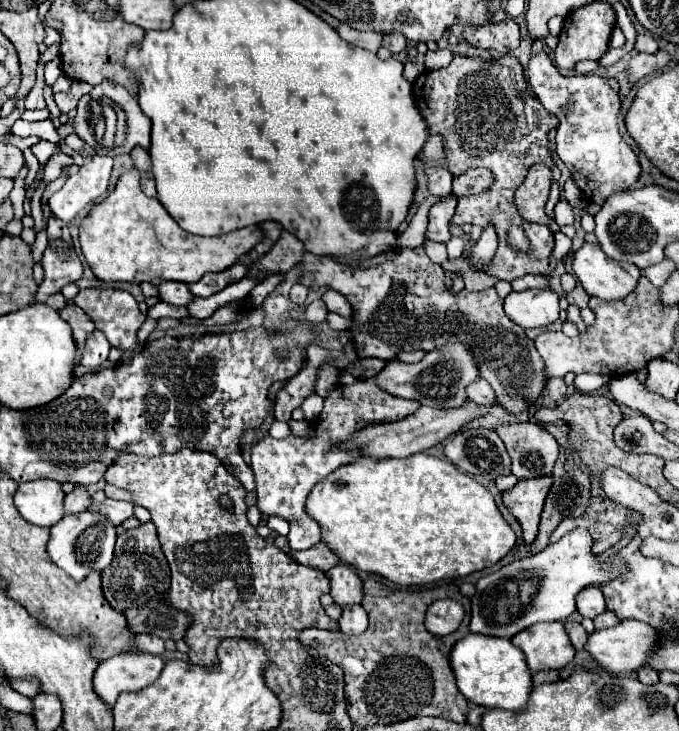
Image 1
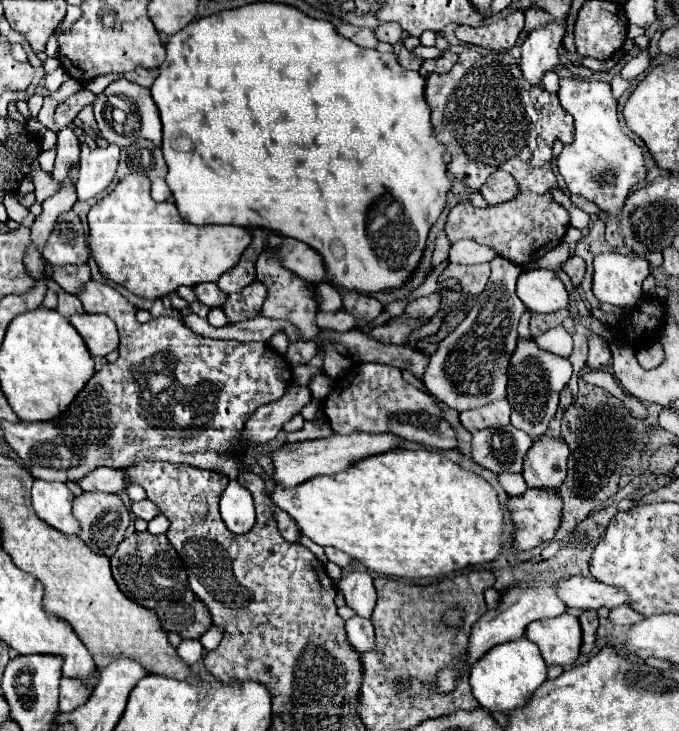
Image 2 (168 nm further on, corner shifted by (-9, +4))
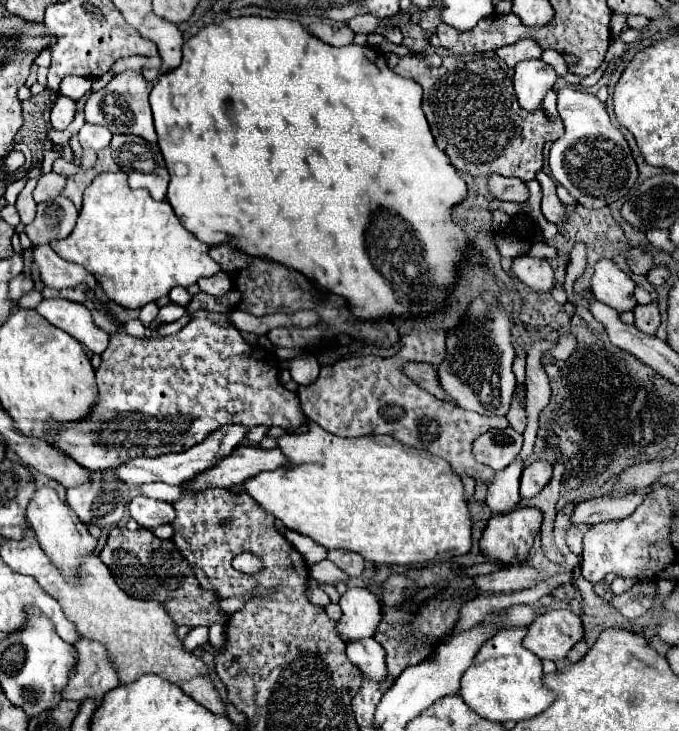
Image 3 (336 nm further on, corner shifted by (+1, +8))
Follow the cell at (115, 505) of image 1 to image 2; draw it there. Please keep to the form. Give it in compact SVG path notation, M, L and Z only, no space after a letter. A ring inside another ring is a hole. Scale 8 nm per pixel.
M142 500L142 502L134 502L132 504L132 512L138 516L138 518L142 518L142 520L146 520L146 522L150 522L154 516L158 516L160 514L160 510L158 510L158 506L154 504L154 502L150 502L150 500Z

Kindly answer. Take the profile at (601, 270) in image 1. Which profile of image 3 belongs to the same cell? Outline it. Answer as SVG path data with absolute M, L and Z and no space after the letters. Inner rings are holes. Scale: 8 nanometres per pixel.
M600 258L596 262L590 278L590 292L596 300L612 306L618 312L634 310L636 306L634 280L610 258Z

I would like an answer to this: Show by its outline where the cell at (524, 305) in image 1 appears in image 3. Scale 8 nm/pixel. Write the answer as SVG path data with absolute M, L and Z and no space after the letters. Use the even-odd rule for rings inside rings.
M518 256L512 264L512 274L526 284L532 292L550 292L554 288L554 270L548 260L538 260L530 256Z

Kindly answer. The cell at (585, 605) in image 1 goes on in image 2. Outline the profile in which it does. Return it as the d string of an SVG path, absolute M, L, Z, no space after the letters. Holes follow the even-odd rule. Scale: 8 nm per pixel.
M572 576L572 578L560 580L556 584L556 592L566 606L580 608L580 610L588 610L588 608L598 610L600 606L616 608L628 602L628 594L624 592L624 588L608 586L584 576Z

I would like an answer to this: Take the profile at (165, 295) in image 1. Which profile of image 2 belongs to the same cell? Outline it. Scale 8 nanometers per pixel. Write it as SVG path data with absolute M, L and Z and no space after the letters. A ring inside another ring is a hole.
M214 282L198 284L198 286L194 286L194 290L196 290L198 300L200 300L202 304L210 306L210 308L214 308L214 306L222 306L222 304L226 302L226 298L228 298L228 294L222 292L222 290L218 288L218 284L214 284Z

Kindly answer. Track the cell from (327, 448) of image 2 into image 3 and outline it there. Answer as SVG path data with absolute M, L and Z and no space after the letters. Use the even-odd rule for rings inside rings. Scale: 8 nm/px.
M244 444L244 446L238 446L230 456L220 460L214 468L198 474L194 482L182 488L194 490L194 492L200 492L206 488L230 488L230 486L242 484L244 480L264 470L276 470L288 464L290 460L282 454L280 448L264 450L258 446Z

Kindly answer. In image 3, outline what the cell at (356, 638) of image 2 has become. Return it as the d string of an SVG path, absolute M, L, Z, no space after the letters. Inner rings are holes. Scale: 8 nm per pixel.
M364 638L364 640L350 640L346 644L346 654L356 664L362 672L366 672L374 680L384 680L386 678L386 662L384 662L384 648L378 646L376 640Z

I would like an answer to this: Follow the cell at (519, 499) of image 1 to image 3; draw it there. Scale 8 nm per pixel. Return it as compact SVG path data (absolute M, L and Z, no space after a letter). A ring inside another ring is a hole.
M518 506L510 512L504 512L504 514L494 514L490 520L488 520L488 526L480 538L480 550L484 556L488 556L490 560L496 560L496 562L502 562L502 564L520 564L526 560L532 544L534 544L534 538L540 534L540 526L542 526L542 512L538 508L532 508L532 506Z

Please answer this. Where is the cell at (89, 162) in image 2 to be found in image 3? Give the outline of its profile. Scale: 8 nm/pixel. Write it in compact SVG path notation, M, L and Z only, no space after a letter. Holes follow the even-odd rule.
M84 124L78 132L78 140L80 140L80 146L84 150L94 150L94 152L100 152L102 148L106 148L110 144L110 130L104 128L104 126L94 126L94 124Z

